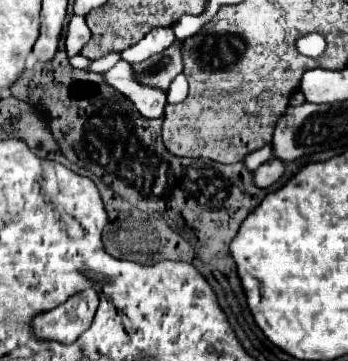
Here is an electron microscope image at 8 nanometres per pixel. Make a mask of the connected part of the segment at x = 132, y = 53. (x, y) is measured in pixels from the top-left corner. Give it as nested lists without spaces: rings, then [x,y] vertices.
[[[154,27],[142,41],[124,49],[122,59],[128,63],[140,63],[140,61],[148,59],[150,55],[156,55],[156,53],[162,53],[164,49],[168,49],[174,39],[176,39],[176,35],[174,35],[172,27]]]

